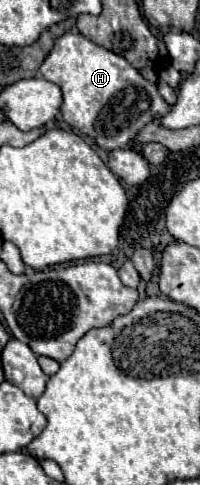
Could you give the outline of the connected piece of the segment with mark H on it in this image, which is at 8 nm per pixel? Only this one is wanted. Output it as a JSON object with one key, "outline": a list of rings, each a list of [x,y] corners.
{"outline":[[[67,32],[55,40],[53,50],[41,64],[41,76],[61,88],[63,120],[81,136],[89,136],[101,150],[131,148],[153,166],[167,162],[171,152],[165,146],[157,142],[135,146],[135,134],[139,134],[147,122],[163,118],[163,114],[171,110],[171,104],[161,98],[157,84],[145,80],[123,56],[93,44],[79,32]]]}

